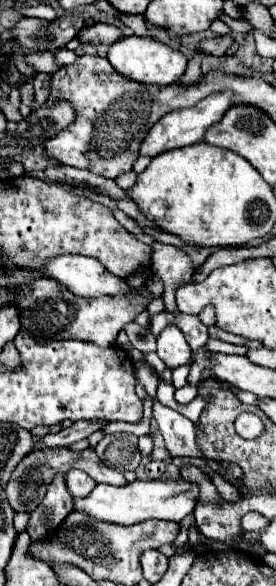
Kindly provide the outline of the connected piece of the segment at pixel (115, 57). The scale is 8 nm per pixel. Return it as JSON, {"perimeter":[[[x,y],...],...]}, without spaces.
{"perimeter":[[[137,35],[123,37],[123,39],[115,41],[109,47],[107,59],[121,75],[125,75],[129,79],[135,79],[139,83],[153,83],[153,85],[171,85],[187,69],[187,57],[179,49],[173,49],[173,47],[169,47],[165,43],[159,43],[155,39],[137,37]]]}

